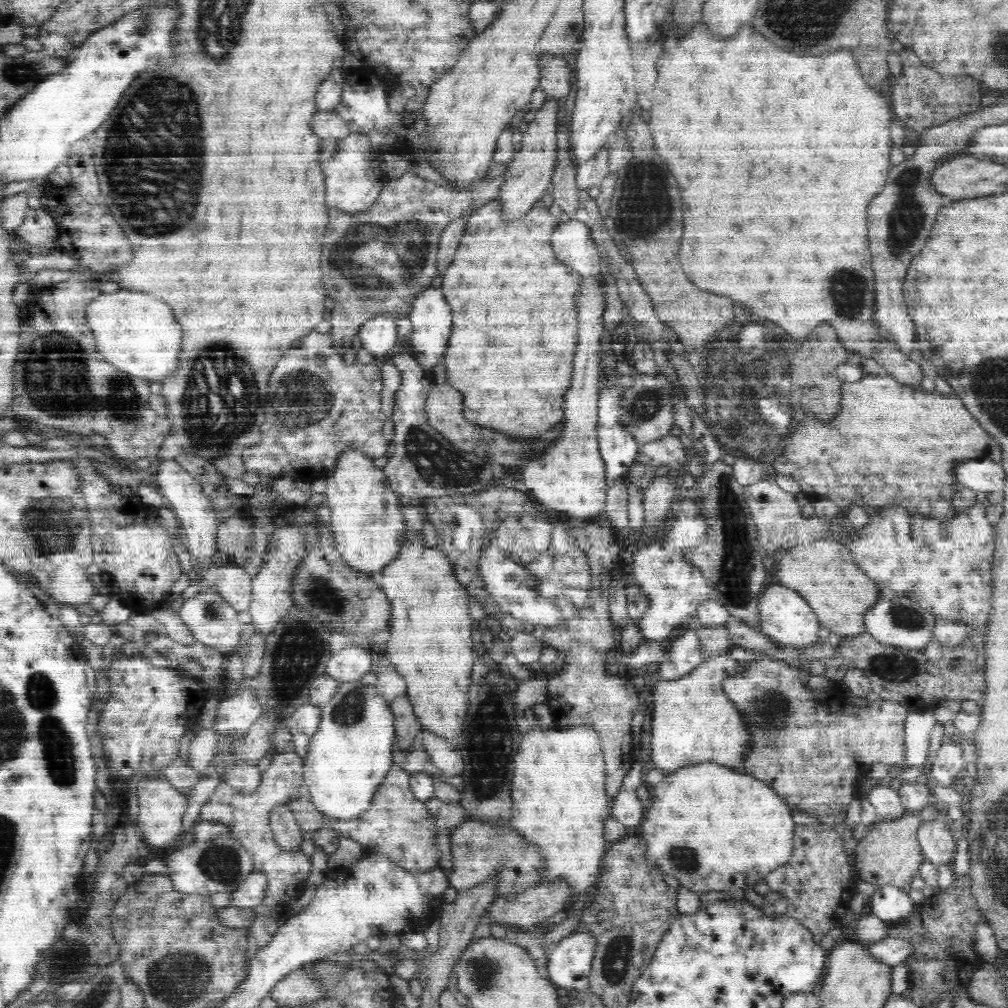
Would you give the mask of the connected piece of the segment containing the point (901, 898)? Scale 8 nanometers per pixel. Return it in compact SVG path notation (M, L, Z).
M895 884L877 887L870 898L870 904L871 912L887 924L899 922L905 916L914 913L918 907L908 893L904 892L902 886Z

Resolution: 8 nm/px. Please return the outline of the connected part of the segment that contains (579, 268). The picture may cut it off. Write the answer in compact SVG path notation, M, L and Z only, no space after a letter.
M579 219L558 225L552 235L552 246L556 256L583 277L588 278L600 272L602 263L592 230Z

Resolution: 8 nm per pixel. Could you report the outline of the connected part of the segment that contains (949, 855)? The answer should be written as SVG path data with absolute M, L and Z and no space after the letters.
M942 818L924 821L918 829L917 840L926 860L938 867L950 864L955 857L955 839L950 833L951 827Z

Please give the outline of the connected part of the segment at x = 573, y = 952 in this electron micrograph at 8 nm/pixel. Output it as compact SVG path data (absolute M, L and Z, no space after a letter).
M573 931L550 949L547 976L557 987L586 991L596 948L596 935L588 931Z

